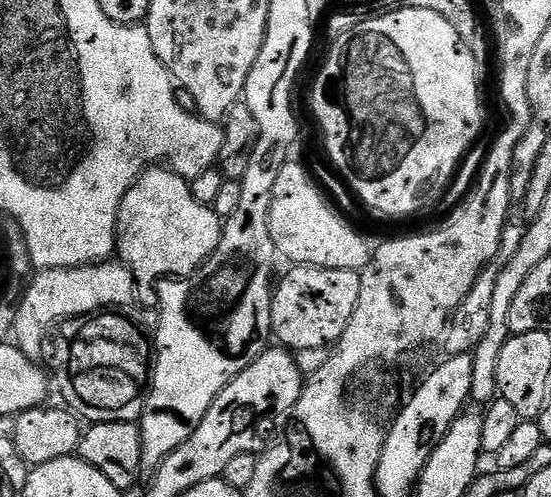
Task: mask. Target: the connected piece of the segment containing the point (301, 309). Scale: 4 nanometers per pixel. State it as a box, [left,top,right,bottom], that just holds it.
[270,265,361,351]

